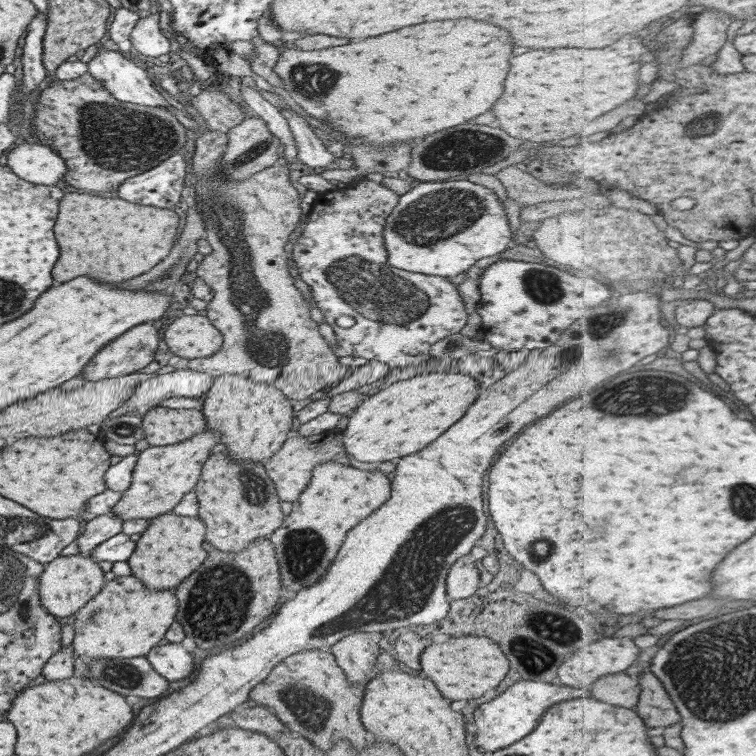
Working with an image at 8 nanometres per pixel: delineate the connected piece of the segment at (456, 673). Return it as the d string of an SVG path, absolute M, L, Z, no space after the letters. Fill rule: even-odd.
M463 636L451 638L443 644L431 644L421 652L421 672L437 686L443 698L449 700L471 700L485 692L494 690L507 672L507 660L489 638Z

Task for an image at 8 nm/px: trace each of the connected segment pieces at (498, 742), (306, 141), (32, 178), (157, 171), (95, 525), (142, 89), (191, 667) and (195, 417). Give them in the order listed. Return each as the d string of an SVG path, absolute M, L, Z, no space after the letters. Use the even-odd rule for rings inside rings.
M520 680L511 684L502 694L480 704L473 711L473 722L477 727L474 734L477 746L481 748L482 752L493 752L517 742L519 738L523 738L525 734L529 734L535 728L539 716L551 704L561 702L561 700L569 700L569 698L573 698L573 688L567 688L557 682Z
M279 108L277 111L281 113L289 125L289 131L293 135L293 141L295 141L297 148L297 160L301 167L326 169L329 164L338 160L333 154L326 152L321 140L311 132L311 128L302 116L287 108Z
M23 142L6 156L5 165L18 178L30 184L61 186L67 173L60 156L45 145Z
M183 153L167 159L163 165L157 165L146 172L127 178L117 196L133 204L151 204L157 208L169 208L173 211L183 190L186 164Z
M113 512L94 516L92 519L88 518L84 531L75 539L79 548L78 554L83 558L90 558L95 546L121 533L121 526L121 520Z
M99 49L94 57L87 62L87 71L91 74L91 78L99 80L103 84L103 88L113 96L116 101L131 102L131 104L141 104L143 106L165 108L167 112L173 113L172 107L161 97L161 94L155 90L151 81L149 81L149 73L144 70L143 62L133 60L123 52Z
M160 643L144 654L151 668L172 686L195 672L195 660L180 643Z
M154 406L141 416L141 426L148 446L165 446L204 432L206 420L200 408Z

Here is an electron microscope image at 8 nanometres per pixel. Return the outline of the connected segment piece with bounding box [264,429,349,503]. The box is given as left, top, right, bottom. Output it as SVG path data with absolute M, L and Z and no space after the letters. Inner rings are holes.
M330 429L324 433L305 437L299 434L287 437L279 446L279 450L275 450L275 454L271 454L271 458L267 458L264 470L274 484L278 499L292 503L297 500L311 480L314 466L329 461L341 462L345 466L349 465L342 444L342 432L339 429Z

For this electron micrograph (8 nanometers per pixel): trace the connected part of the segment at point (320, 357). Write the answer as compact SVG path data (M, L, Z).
M220 84L201 90L196 96L187 95L185 99L185 104L195 108L207 126L207 130L195 139L195 152L191 158L195 182L190 187L195 191L193 202L197 203L200 216L204 219L205 239L211 252L197 262L194 271L202 283L211 288L212 298L204 309L205 316L222 336L221 346L215 354L188 361L187 369L212 377L221 374L243 375L255 384L275 386L294 405L305 403L317 390L337 386L340 380L345 379L345 374L344 368L337 362L339 355L331 351L317 332L318 324L311 320L306 303L288 273L283 246L300 218L300 199L288 180L289 170L285 162L279 161L239 183L221 177L216 172L218 159L227 145L227 131L245 118L241 104L233 102L222 91Z

